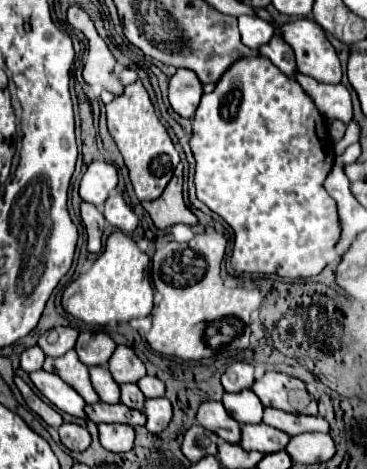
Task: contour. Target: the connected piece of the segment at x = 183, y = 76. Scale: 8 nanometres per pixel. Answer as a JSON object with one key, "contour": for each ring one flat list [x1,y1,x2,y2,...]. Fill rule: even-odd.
{"contour":[[178,68,176,74,170,78,168,86,168,100,174,112,184,118,192,118,200,98,202,98,202,84,198,76,188,68]]}

